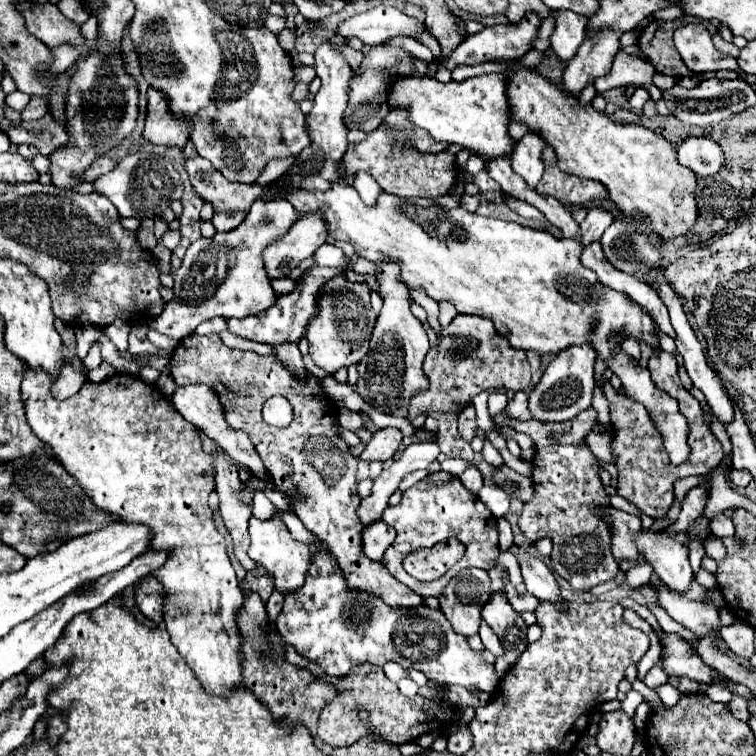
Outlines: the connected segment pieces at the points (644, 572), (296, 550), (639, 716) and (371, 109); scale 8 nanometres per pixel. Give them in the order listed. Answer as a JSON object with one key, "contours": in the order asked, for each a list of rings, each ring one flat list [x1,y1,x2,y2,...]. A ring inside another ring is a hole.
{"contours":[[[642,559,638,567,630,569,630,571,624,575,624,585,626,585,628,589,640,587,642,583,650,581,650,579,652,579,652,575,654,575,654,571,648,567,648,561,644,561,644,559]],[[274,515,268,521,260,521,260,519,252,517,248,521,248,529,250,529,250,539,252,539,248,555,276,579,276,589,282,593,288,593,288,591,294,591,296,587,300,587,300,583,304,583,304,577,310,567,310,551,304,543,296,541,290,535,290,531,286,529,280,515]],[[640,703,638,709,636,709,636,715,634,715,634,725,636,725,636,731,642,731,646,727,650,719,650,707,646,703]],[[384,45,372,47,372,51,364,57,360,69,350,79,350,91,348,91,348,107,344,111,344,125,348,129,360,129,364,133,374,131,384,117,390,113,388,107,388,87,392,85,394,75,408,75,414,73,414,57,406,53,404,49,390,49]]]}

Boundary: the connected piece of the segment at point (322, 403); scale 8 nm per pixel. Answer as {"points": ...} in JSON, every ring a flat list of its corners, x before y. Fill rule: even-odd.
{"points":[[190,335,188,343,184,343,184,351,174,351,174,355,170,357,170,375,176,381,176,385,204,383,216,391,230,427,244,429,250,435,258,455,262,457,266,469,272,475,276,489,284,495,294,495,292,511,304,523,304,527,308,531,312,531,318,539,322,539,328,545,330,553,338,559,340,569,342,569,350,587,372,591,376,597,380,597,390,607,418,607,418,605,422,605,420,595,412,593,412,589,408,589,400,581,396,581,380,561,368,559,362,551,364,525,360,523,360,519,356,515,356,509,360,507,360,495,356,491,358,459,350,453,350,447,338,435,340,425,338,425,336,405,324,393,318,377,306,375,306,379,296,379,276,357,228,349,218,335,212,335,206,339,200,335],[272,395,284,395,290,401,290,405,294,407,294,417,292,417,292,423,288,427,272,427,262,419,262,405]]}

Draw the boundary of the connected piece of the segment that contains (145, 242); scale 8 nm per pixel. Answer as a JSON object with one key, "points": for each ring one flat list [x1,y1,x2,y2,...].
{"points":[[142,219,142,225,140,229,136,231,136,237,138,237,138,243,140,247,144,249,154,249,156,247,156,237,154,237,154,221,152,219]]}

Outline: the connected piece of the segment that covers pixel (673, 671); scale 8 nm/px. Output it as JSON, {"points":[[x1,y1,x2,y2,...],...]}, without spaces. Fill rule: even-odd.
{"points":[[664,633,662,639,662,657,664,657,664,671,668,675,678,675,678,677,690,677,698,683,718,683,726,689,730,689,732,693,744,695,748,689,744,685,732,683,732,681,722,681,720,673,712,667,708,667,690,647,686,641,682,641,680,635,676,633]]}

